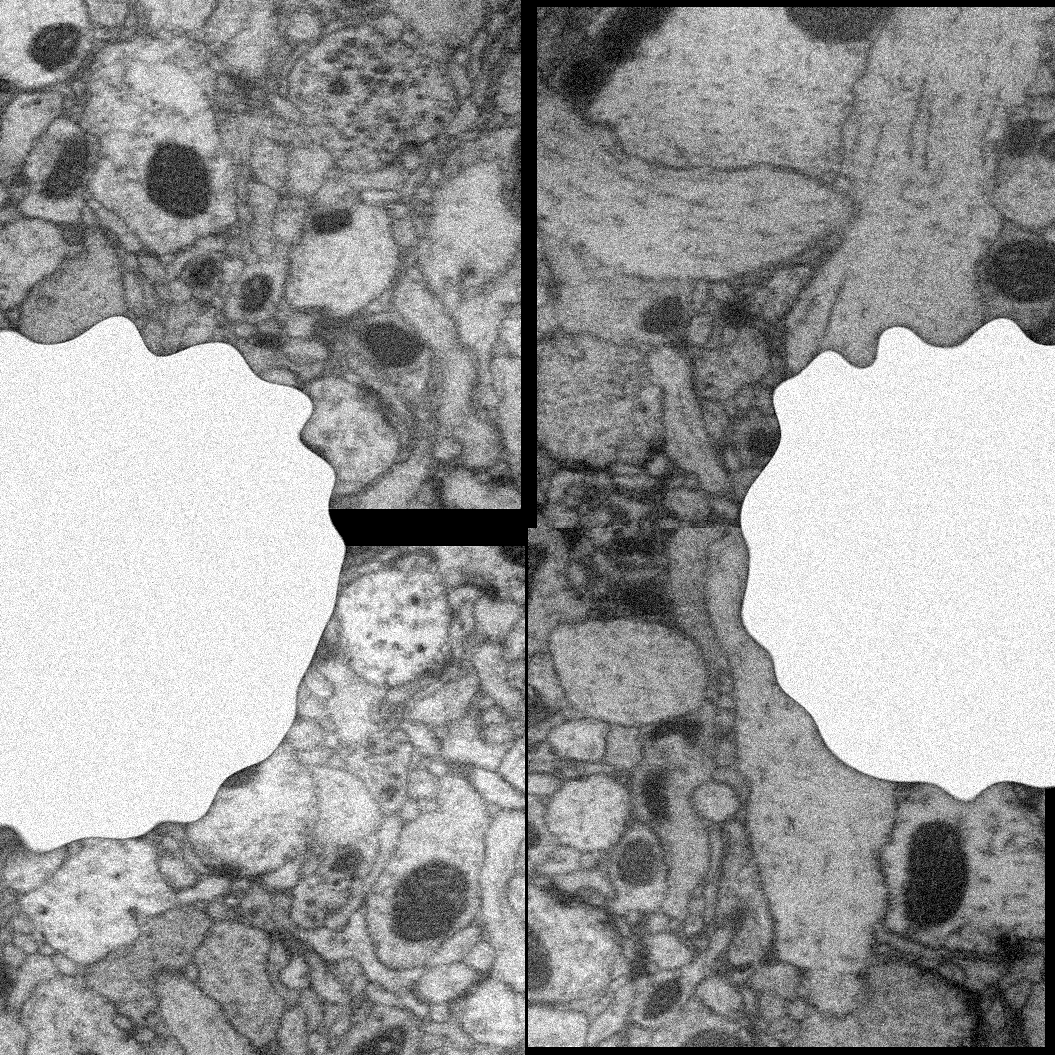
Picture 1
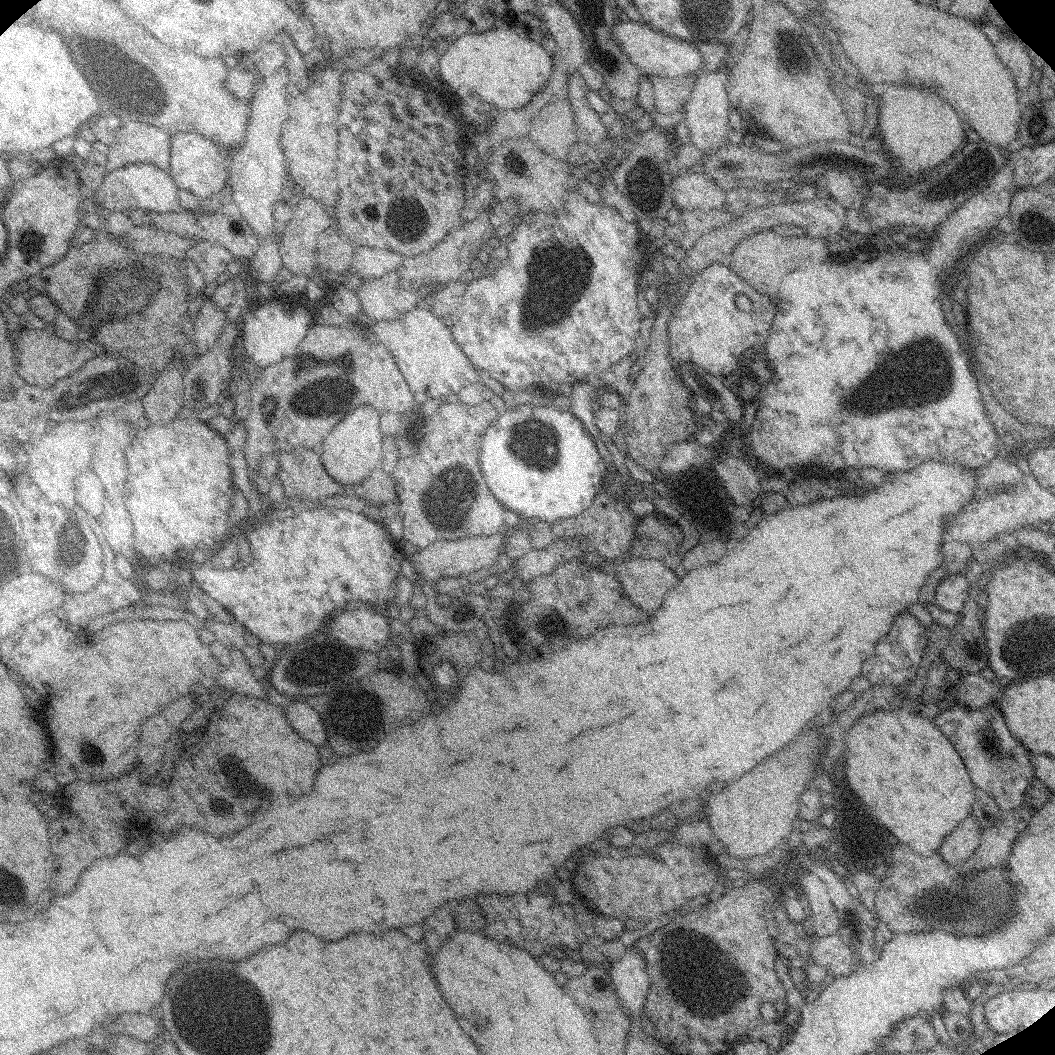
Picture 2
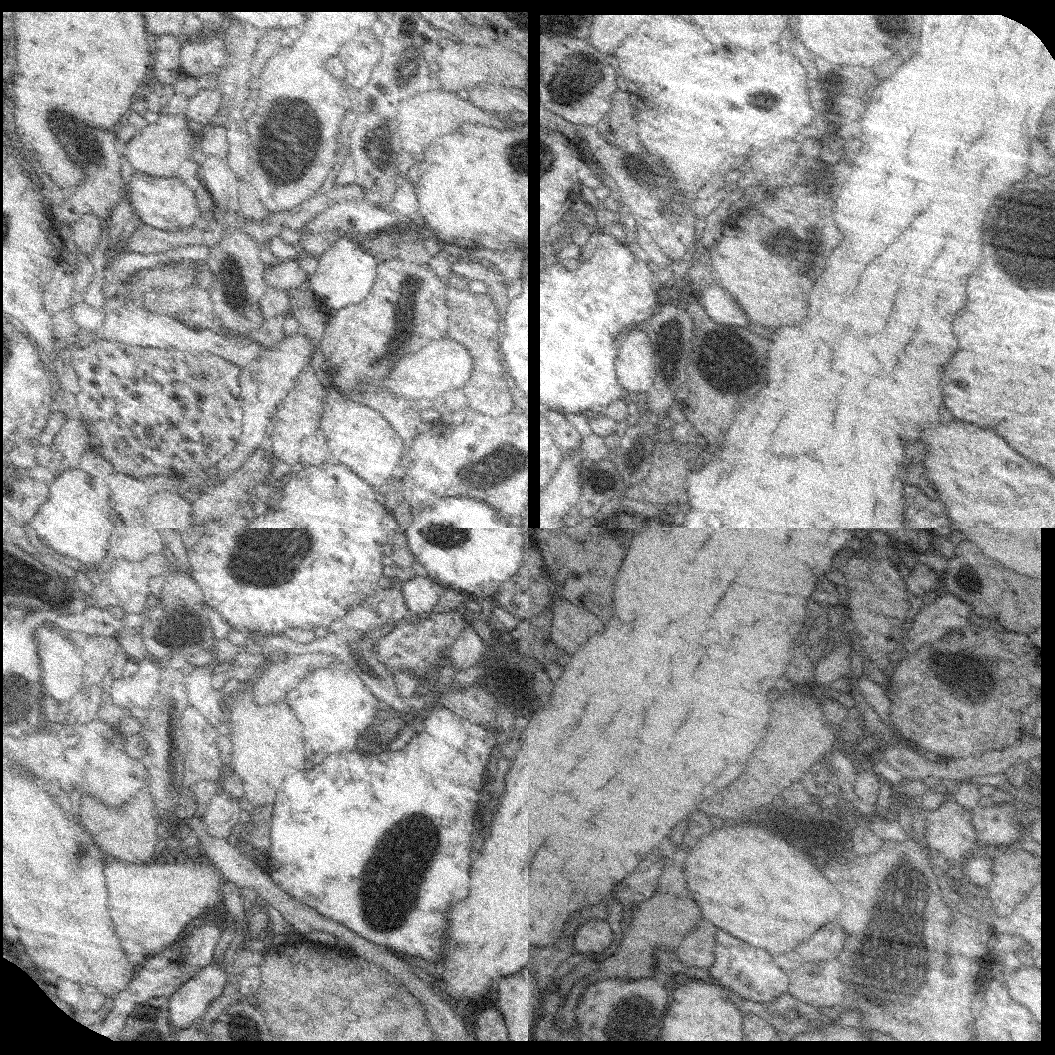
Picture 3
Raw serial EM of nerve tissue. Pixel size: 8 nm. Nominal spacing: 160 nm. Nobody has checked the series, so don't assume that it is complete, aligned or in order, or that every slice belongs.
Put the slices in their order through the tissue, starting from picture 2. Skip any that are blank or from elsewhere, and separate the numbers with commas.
2, 3, 1

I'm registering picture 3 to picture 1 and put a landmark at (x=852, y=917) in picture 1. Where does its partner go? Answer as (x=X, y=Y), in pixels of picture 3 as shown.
(x=442, y=946)

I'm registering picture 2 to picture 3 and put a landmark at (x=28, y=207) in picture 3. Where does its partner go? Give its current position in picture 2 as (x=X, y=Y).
(x=189, y=29)

